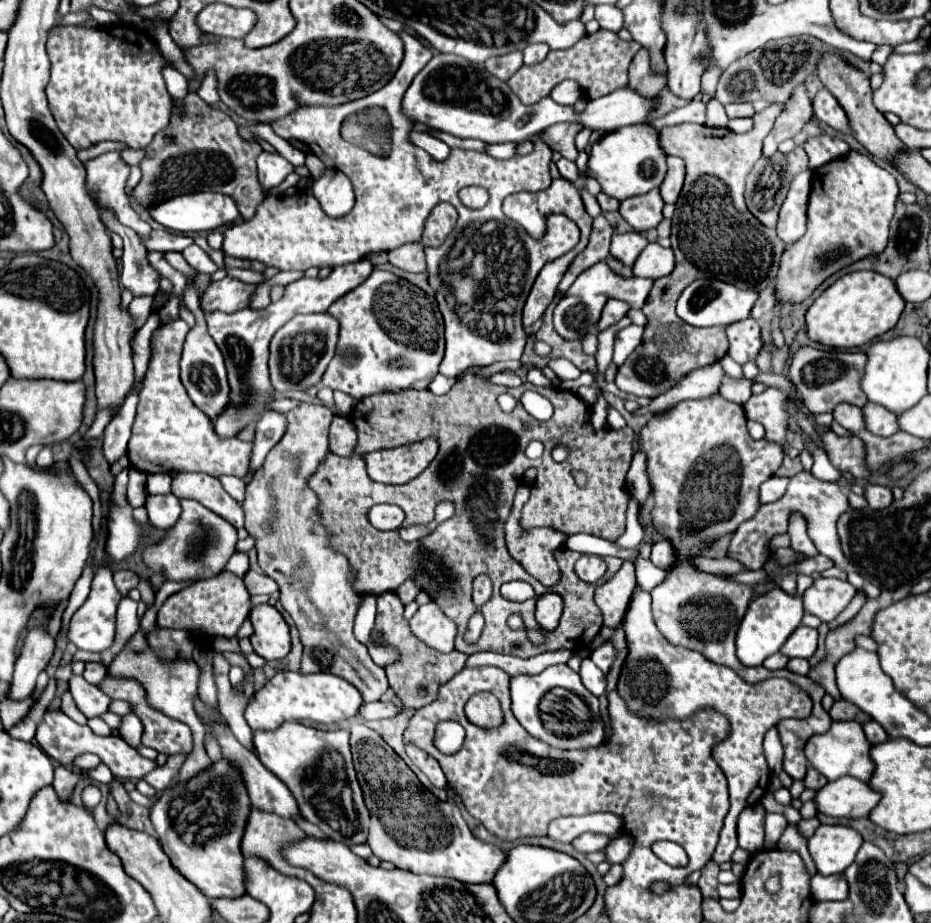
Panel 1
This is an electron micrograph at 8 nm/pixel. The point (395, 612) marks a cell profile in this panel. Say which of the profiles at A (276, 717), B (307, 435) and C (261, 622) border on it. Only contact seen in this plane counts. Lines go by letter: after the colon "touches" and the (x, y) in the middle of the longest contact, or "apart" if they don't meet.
A: apart
B: touches (387, 679)
C: apart

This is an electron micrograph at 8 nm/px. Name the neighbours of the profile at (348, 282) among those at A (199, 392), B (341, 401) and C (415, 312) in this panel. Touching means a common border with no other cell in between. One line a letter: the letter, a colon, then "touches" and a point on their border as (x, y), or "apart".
A: touches (223, 361)
B: apart
C: touches (351, 290)

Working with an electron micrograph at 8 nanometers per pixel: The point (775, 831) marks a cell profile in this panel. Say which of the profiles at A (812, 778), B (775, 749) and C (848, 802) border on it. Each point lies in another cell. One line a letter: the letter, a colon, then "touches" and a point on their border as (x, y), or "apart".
A: apart
B: apart
C: apart

